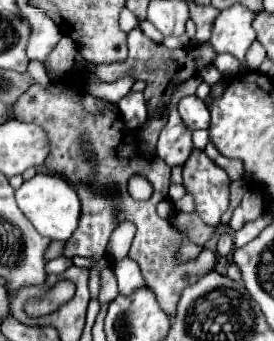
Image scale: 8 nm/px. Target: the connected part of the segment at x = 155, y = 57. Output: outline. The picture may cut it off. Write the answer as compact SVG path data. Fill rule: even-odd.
M136 26L132 32L128 32L128 58L126 62L114 62L114 64L108 65L94 65L90 62L86 62L80 54L76 54L76 64L80 64L80 68L84 68L86 72L91 72L98 76L102 82L114 82L122 76L134 76L136 80L144 80L148 82L146 90L144 90L144 96L146 96L146 102L148 102L148 122L142 126L142 140L148 144L148 146L156 146L156 140L158 140L158 134L162 132L162 126L166 124L166 118L168 118L168 104L170 104L170 96L172 92L188 78L194 76L194 72L202 66L208 66L210 62L214 62L216 58L216 52L212 50L212 46L202 44L202 54L200 54L200 48L196 48L196 58L190 54L190 50L168 50L164 44L156 44L154 40L150 40L148 36L144 36L144 32Z

